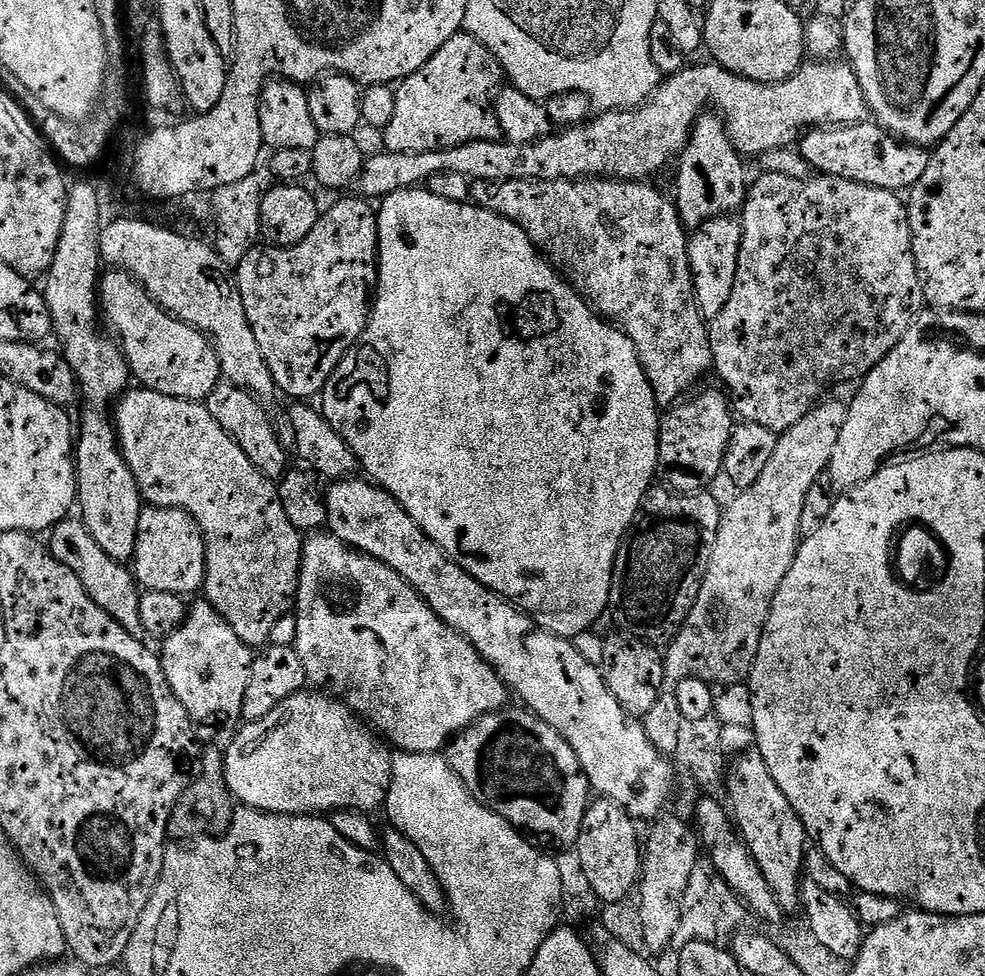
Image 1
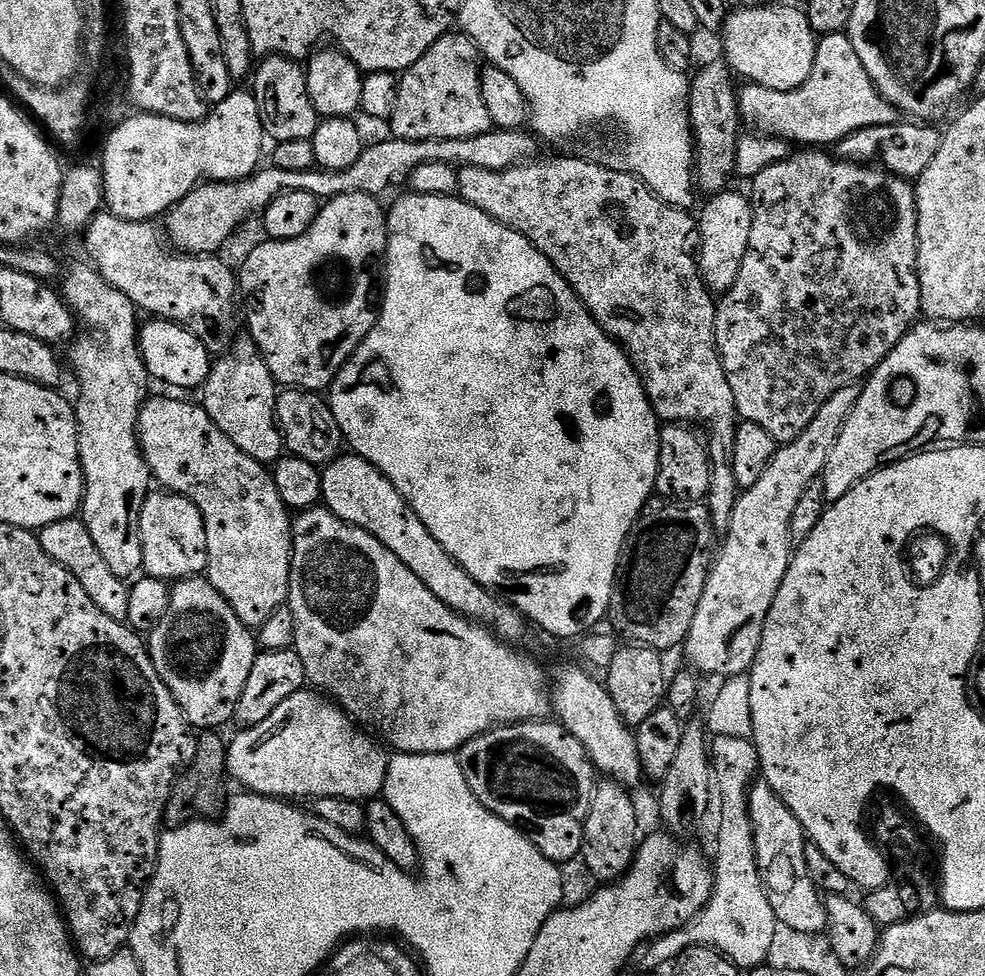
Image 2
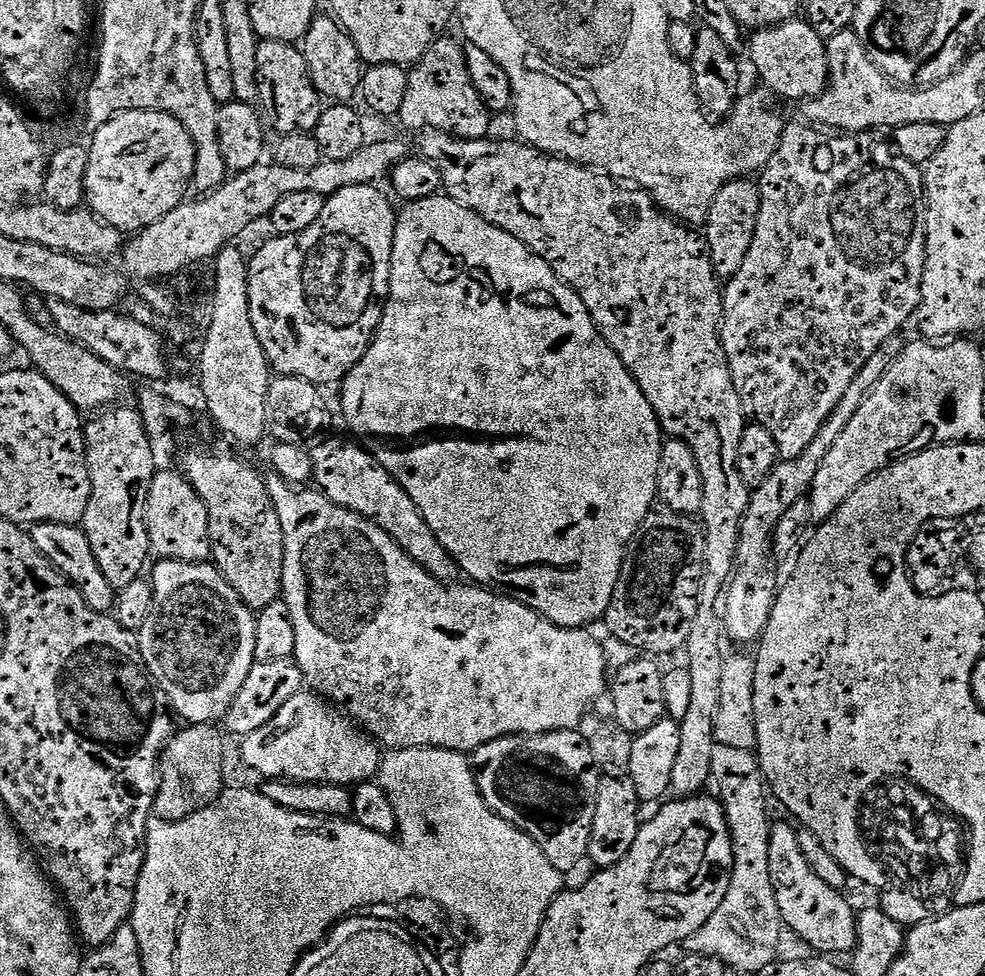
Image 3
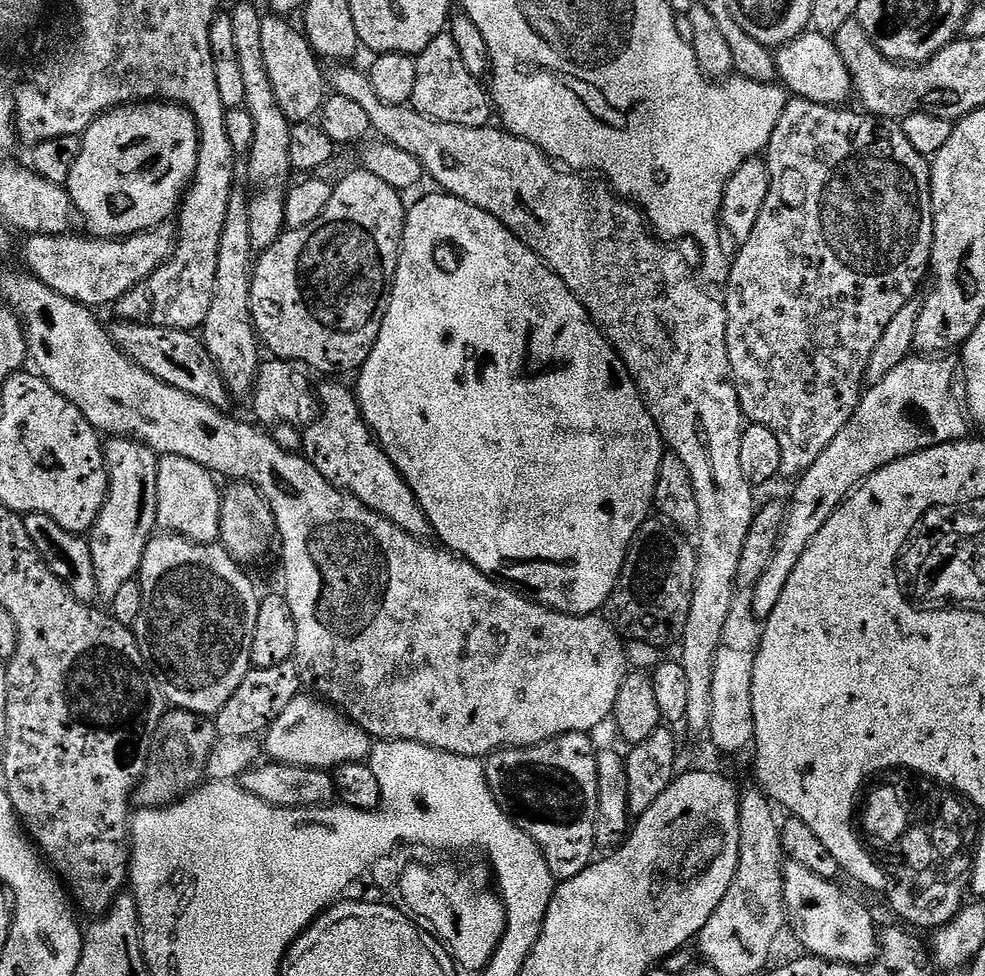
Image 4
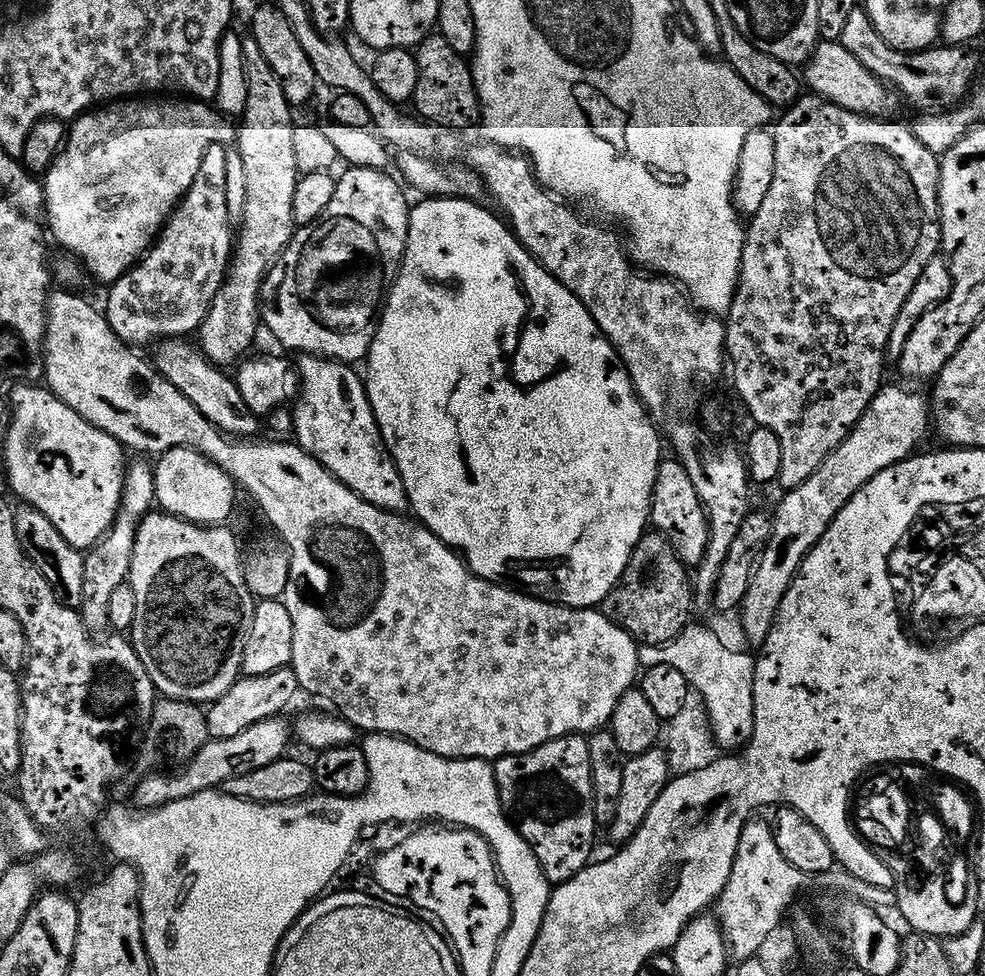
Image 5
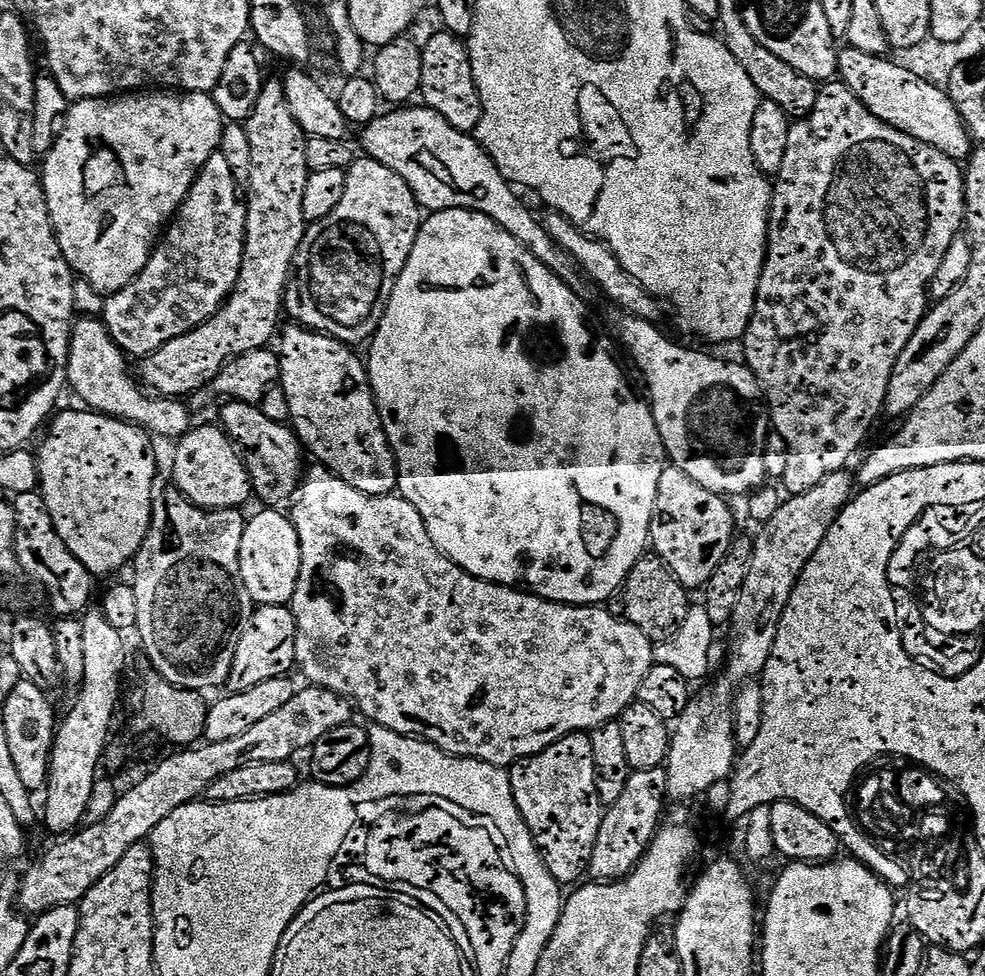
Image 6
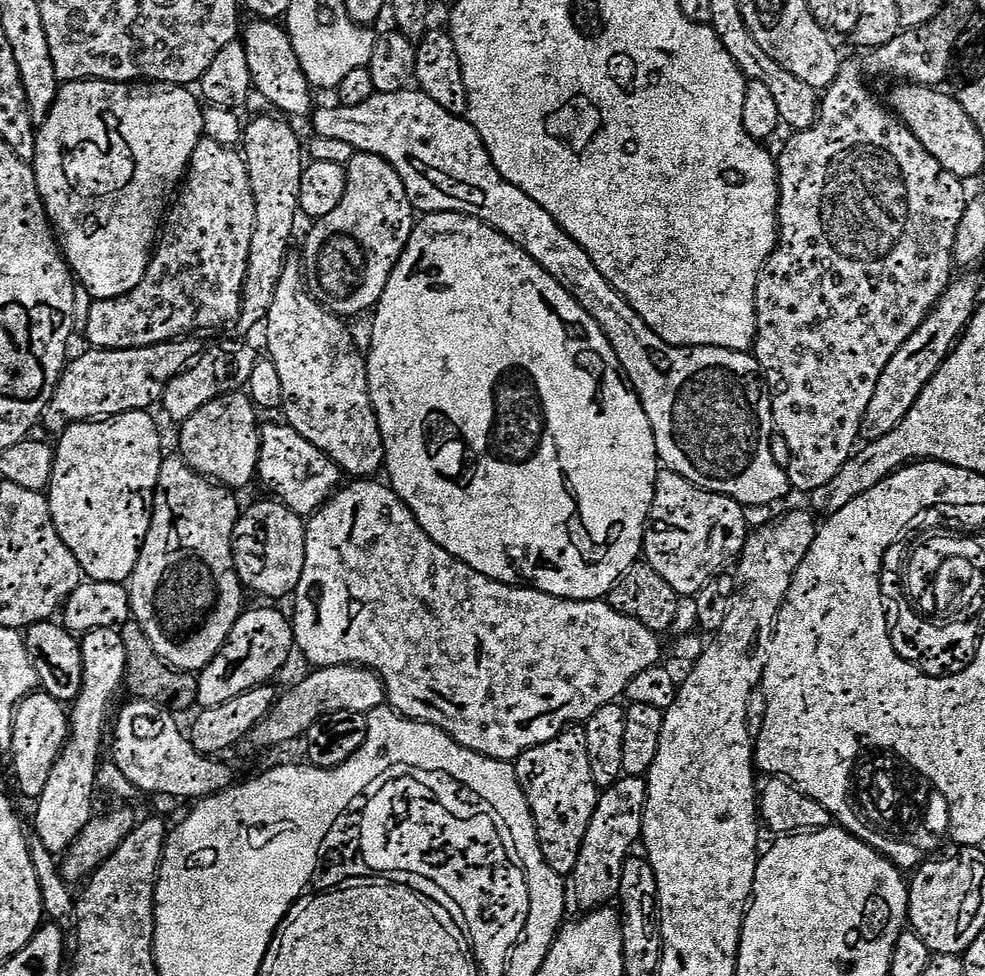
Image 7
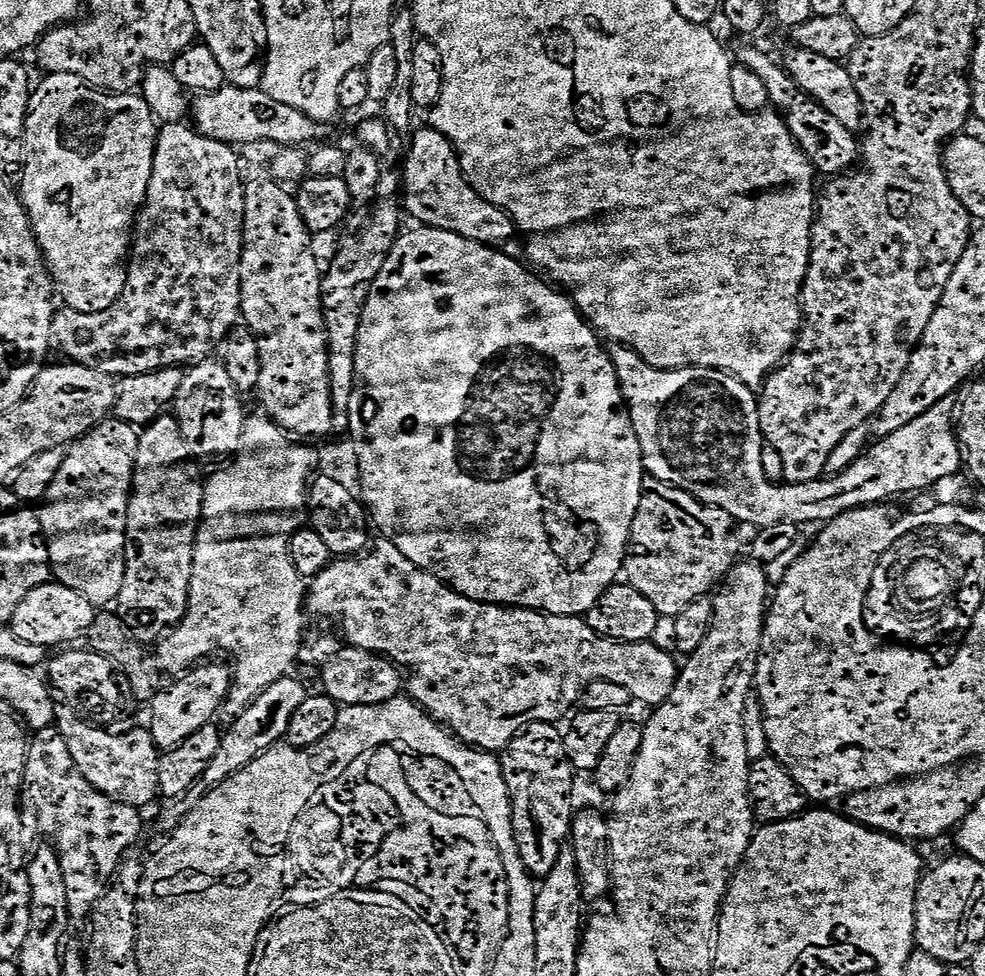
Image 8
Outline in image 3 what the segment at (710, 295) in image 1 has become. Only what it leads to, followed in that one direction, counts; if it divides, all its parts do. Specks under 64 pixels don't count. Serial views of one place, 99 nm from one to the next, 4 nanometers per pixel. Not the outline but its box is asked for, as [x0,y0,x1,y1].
[702,179,760,281]

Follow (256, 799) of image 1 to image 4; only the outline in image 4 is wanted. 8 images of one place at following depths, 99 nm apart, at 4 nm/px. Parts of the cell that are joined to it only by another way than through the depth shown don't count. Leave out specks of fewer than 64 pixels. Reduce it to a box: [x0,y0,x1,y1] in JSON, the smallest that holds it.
[263,694,373,770]

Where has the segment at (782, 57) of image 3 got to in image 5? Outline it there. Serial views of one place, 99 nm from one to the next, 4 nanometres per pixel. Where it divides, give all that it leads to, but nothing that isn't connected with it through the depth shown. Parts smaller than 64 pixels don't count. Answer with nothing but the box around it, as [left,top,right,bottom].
[803,42,902,118]

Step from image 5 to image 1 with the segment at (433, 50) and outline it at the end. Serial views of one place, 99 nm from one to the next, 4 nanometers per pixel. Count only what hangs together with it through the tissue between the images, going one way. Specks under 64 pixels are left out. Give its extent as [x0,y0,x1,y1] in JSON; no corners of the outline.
[383,34,502,152]

